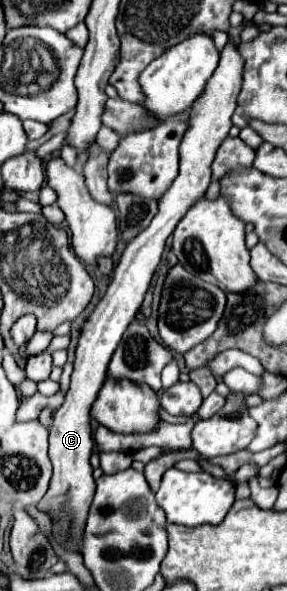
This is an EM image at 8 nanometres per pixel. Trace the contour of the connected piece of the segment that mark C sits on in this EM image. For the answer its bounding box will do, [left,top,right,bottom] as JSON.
[38,43,244,551]

